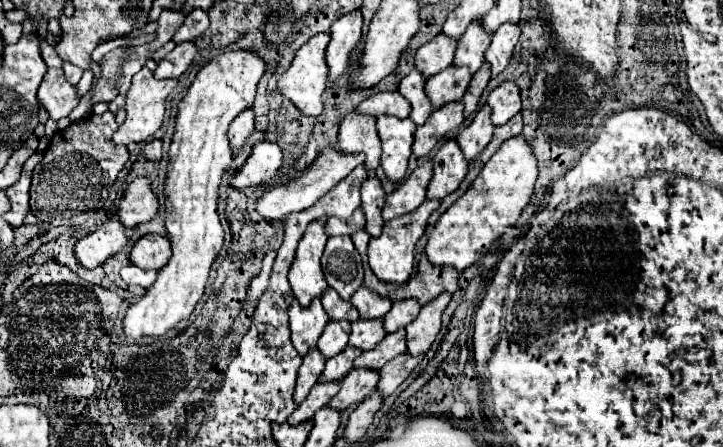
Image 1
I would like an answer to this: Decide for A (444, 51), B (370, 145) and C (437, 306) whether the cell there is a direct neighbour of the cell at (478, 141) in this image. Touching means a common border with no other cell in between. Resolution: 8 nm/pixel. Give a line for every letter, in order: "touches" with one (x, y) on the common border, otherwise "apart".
A: apart
B: apart
C: apart

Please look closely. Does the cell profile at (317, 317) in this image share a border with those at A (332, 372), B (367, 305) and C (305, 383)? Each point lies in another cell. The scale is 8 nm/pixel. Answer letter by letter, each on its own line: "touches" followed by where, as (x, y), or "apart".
A: apart
B: apart
C: touches (308, 351)

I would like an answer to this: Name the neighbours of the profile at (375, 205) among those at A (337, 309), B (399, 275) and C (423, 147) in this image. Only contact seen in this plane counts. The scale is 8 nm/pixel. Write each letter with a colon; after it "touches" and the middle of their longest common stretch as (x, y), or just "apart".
A: apart
B: touches (380, 232)
C: apart

